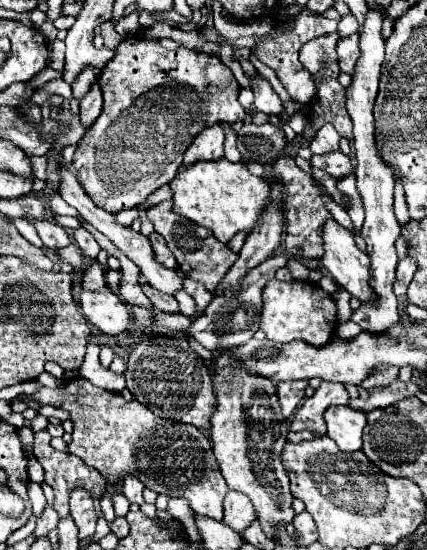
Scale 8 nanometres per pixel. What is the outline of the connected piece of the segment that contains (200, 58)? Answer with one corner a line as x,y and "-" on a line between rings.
142,37
124,39
116,47
116,55
102,69
98,85
104,95
102,115
100,121
92,125
92,133
80,139
72,165
78,169
78,181
84,185
84,191
108,213
140,205
158,187
170,183
182,165
184,151
202,129
244,121
246,117
246,111
238,101
240,85
230,67
218,57
200,51
170,51
156,41

